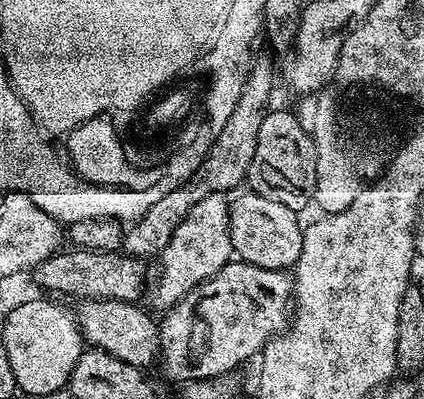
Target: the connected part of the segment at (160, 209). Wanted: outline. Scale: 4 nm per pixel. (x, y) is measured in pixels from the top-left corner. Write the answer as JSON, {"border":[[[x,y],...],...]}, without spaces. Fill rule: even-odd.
{"border":[[[257,54],[252,60],[252,68],[248,71],[244,79],[242,97],[238,97],[238,105],[234,105],[234,113],[230,113],[226,125],[222,125],[222,133],[214,141],[214,145],[206,153],[205,160],[202,161],[198,169],[194,170],[192,176],[178,189],[172,189],[166,197],[161,197],[150,209],[146,210],[144,216],[136,220],[125,230],[123,250],[131,256],[140,260],[148,261],[152,255],[159,256],[161,251],[170,245],[170,237],[174,237],[174,229],[202,201],[202,197],[210,197],[210,193],[232,193],[239,183],[243,184],[248,177],[250,161],[254,161],[254,148],[258,146],[258,128],[262,126],[264,116],[270,110],[268,102],[272,99],[272,86],[278,83],[278,75],[272,72],[271,54]],[[269,55],[269,56],[268,56]],[[272,58],[272,59],[271,59]],[[233,190],[233,191],[232,191]]]}

